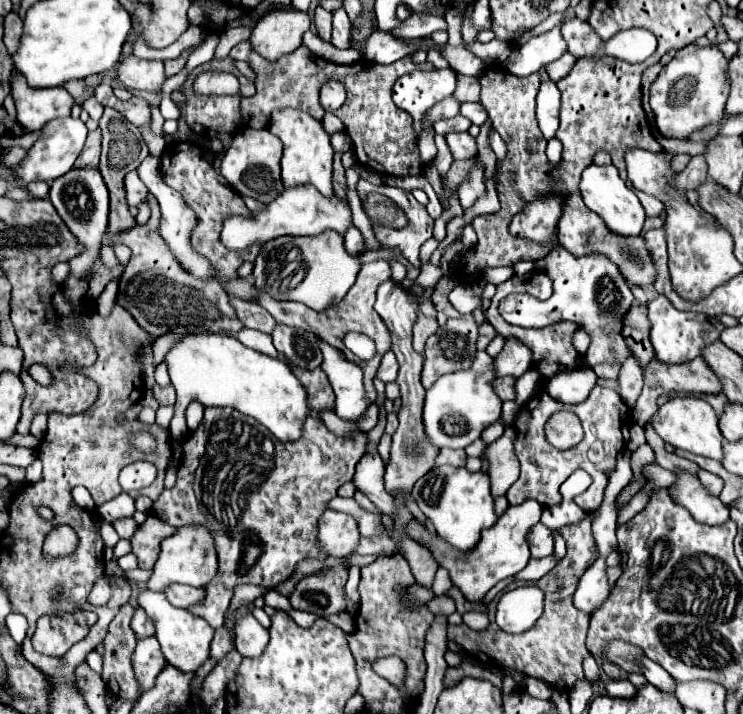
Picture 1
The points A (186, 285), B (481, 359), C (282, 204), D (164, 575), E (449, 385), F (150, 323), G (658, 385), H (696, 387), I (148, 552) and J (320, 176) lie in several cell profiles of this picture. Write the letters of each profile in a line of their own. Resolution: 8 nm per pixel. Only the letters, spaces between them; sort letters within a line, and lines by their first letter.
A F
B E
C
D
G H
I
J

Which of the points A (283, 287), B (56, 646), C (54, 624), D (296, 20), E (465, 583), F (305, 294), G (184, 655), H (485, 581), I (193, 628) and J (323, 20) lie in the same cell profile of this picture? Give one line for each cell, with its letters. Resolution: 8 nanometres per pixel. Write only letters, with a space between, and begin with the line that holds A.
A F
B C
D
E H
G I
J

